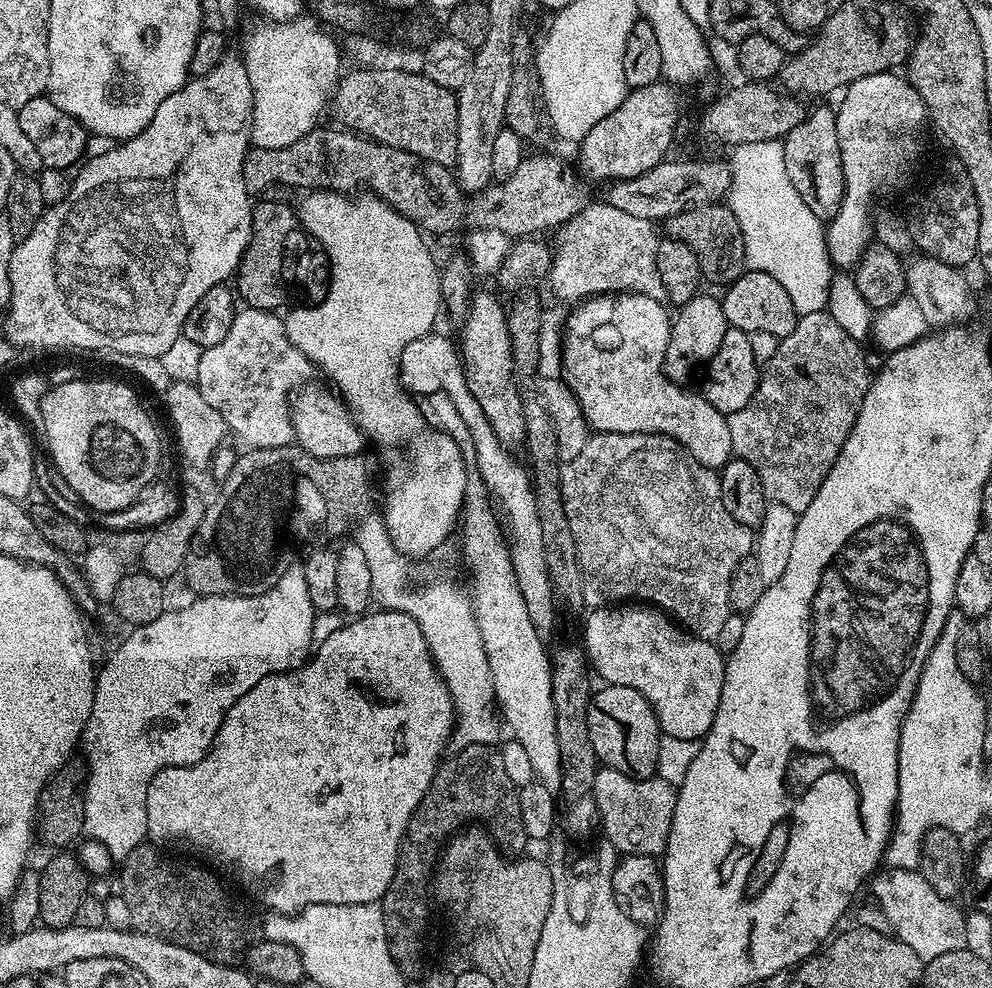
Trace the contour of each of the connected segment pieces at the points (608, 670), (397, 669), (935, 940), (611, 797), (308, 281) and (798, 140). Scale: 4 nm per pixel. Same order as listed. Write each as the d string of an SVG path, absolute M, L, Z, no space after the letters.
M624 602L619 606L593 608L587 614L589 616L584 624L582 647L595 675L600 675L605 685L617 684L630 686L630 690L638 690L638 694L642 694L642 698L650 702L663 735L700 740L707 734L714 722L718 702L722 698L725 653L721 652L713 641L692 635L679 623L674 622L667 612L655 606Z
M372 610L357 615L345 622L342 630L334 630L334 634L330 634L330 638L326 638L326 642L315 649L311 659L295 672L279 672L262 678L258 686L242 694L242 698L238 698L238 702L234 702L234 706L230 706L225 714L212 749L197 764L163 768L154 774L146 794L147 839L196 848L198 855L205 856L200 858L221 873L229 872L240 884L257 884L264 888L272 872L270 908L273 912L295 914L309 904L369 904L375 899L381 899L393 877L396 840L400 840L404 820L408 820L412 804L420 800L420 792L424 792L424 784L428 784L428 776L432 776L436 752L440 752L440 744L444 744L444 736L448 736L448 720L452 720L448 706L451 702L452 695L448 693L432 653L428 651L426 638L422 638L422 630L409 612Z
M884 868L881 869L880 871L877 871L871 877L870 888L871 888L871 884L872 884L872 894L875 898L875 900L873 901L875 902L875 905L882 910L886 918L889 919L893 935L896 936L898 940L910 946L910 948L914 950L916 954L918 954L921 960L927 962L929 960L933 960L934 958L936 958L941 954L948 954L950 953L951 950L958 950L966 947L965 913L961 912L961 910L957 907L958 906L957 903L954 903L951 900L946 900L942 898L940 894L935 893L934 888L930 886L930 882L927 882L926 878L923 875L921 875L921 873L918 870L908 871L908 870L902 870L901 868Z
M597 767L594 778L594 798L600 812L599 827L606 835L607 843L617 853L624 856L663 857L670 826L674 818L677 789L659 778L639 780L636 776L627 776L613 768Z
M260 198L252 206L252 233L250 242L236 268L234 288L247 307L276 312L292 296L296 280L309 292L313 301L319 302L326 295L330 272L323 255L308 252L310 237L300 224L297 209L280 200Z
M816 108L807 113L794 130L790 130L782 140L786 158L786 174L794 182L794 190L802 194L802 202L814 210L818 219L825 222L838 214L844 197L844 175L842 174L842 154L838 150L838 130L836 129L836 108Z

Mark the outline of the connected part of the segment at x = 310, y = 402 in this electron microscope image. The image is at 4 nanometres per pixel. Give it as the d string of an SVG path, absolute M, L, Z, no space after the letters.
M316 382L300 385L290 397L292 434L302 450L314 454L314 458L342 458L358 456L365 451L366 437L356 424L352 411L344 405L335 391L319 388Z

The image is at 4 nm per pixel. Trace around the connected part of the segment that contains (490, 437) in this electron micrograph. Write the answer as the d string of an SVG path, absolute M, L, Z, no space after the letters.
M433 330L427 336L414 338L414 342L410 342L410 346L406 346L406 350L402 350L400 383L412 394L417 394L416 392L445 392L443 395L446 397L446 400L453 404L453 413L456 416L460 415L461 422L468 427L468 436L472 439L473 450L476 451L474 467L480 472L482 482L488 487L488 494L492 497L495 507L502 517L502 524L506 529L506 544L510 549L514 574L516 575L518 586L522 590L522 598L526 602L526 610L530 610L530 618L534 622L534 626L539 628L541 633L548 634L548 631L556 624L558 597L552 591L550 574L546 570L546 554L542 550L542 526L538 522L536 494L532 487L529 469L523 463L520 465L512 457L513 453L505 448L502 442L498 442L494 430L488 424L486 414L482 412L482 406L478 406L474 394L470 394L468 383L464 377L464 362L457 345L455 343L452 345L446 337L439 336L438 333L439 331Z

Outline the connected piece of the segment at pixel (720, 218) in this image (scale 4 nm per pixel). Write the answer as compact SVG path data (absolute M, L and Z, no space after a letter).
M727 203L699 204L697 208L687 208L673 216L669 216L666 221L666 227L668 227L667 235L671 237L671 239L686 242L686 246L690 246L690 250L694 250L694 254L698 258L701 277L703 277L707 283L709 280L712 284L727 286L731 284L732 281L744 275L746 271L744 235L738 226L738 218L734 218L734 214L728 209Z

